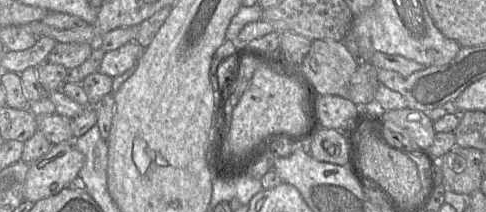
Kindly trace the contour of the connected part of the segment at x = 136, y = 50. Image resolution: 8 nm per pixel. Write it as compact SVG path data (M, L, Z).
M136 40L128 42L118 49L106 52L99 66L99 71L112 78L120 76L142 57L144 51L145 48Z

